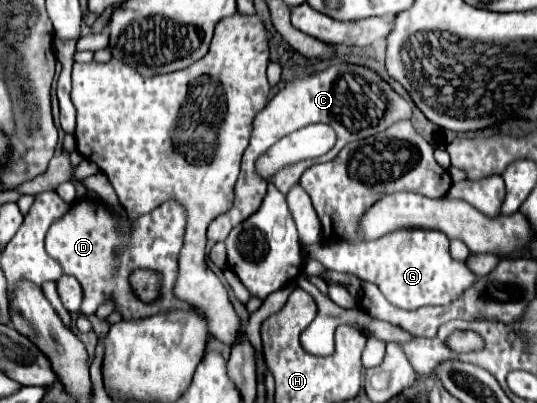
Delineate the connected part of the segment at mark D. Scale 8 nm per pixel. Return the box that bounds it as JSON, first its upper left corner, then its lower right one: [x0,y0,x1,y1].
[46,197,190,319]

